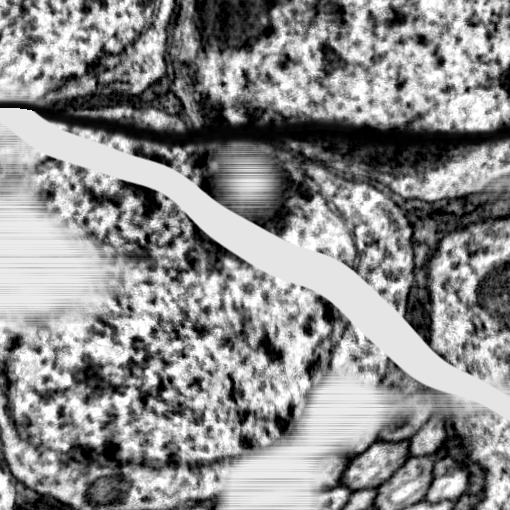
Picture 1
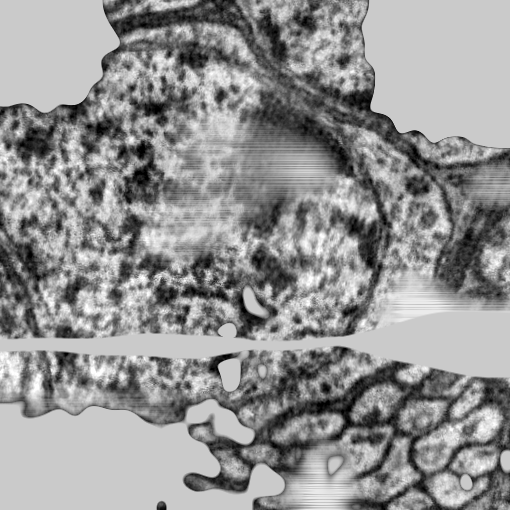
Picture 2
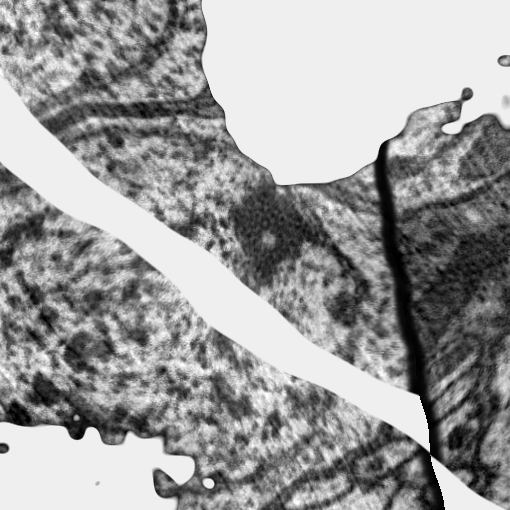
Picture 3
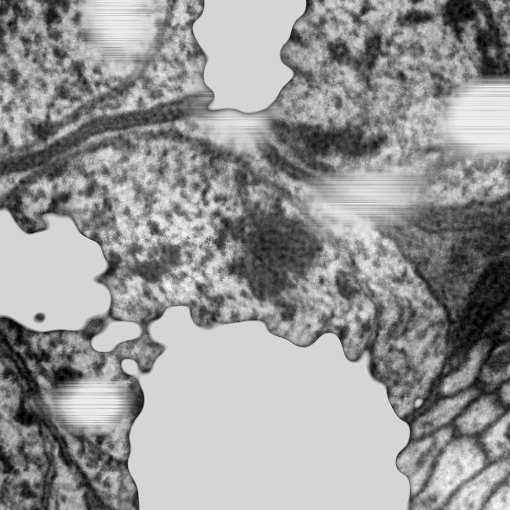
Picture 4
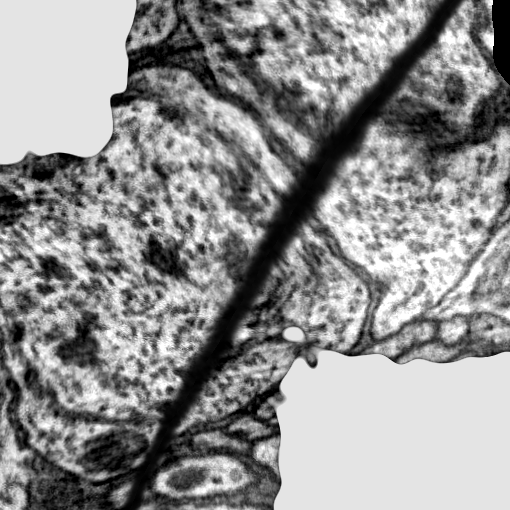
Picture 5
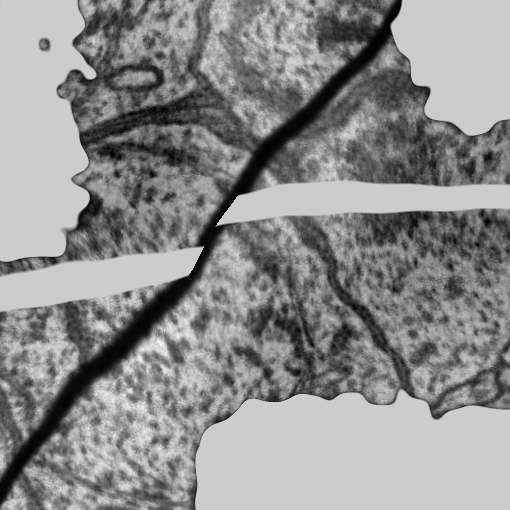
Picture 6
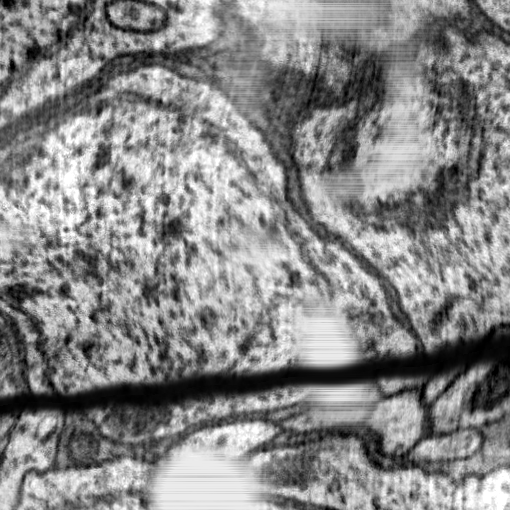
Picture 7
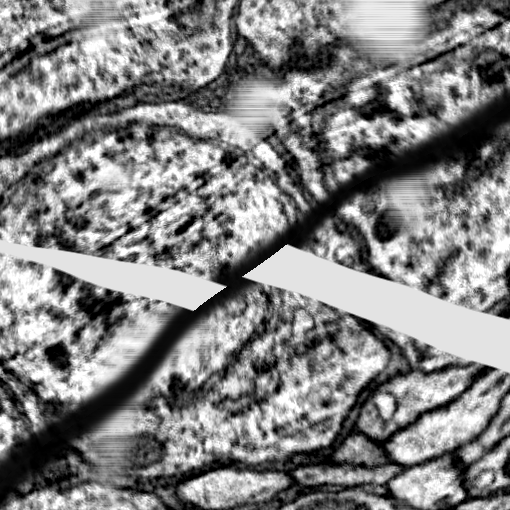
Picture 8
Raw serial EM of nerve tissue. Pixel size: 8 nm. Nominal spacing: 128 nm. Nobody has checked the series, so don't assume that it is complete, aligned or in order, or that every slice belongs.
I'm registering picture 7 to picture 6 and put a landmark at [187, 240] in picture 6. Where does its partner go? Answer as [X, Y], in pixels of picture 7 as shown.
[172, 177]

